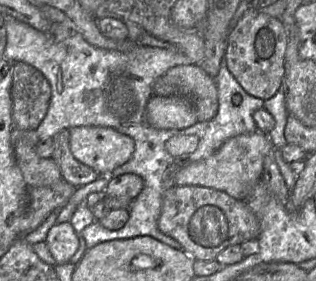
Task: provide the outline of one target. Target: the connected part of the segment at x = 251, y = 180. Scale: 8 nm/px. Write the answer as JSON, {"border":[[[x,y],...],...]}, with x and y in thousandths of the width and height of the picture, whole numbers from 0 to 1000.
{"border":[[[807,466],[725,491],[658,562],[611,577],[551,623],[557,662],[642,662],[715,683],[778,715],[832,616],[839,555],[864,530],[845,473]]]}

